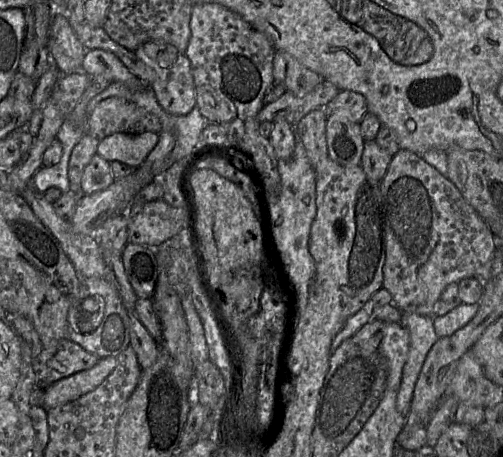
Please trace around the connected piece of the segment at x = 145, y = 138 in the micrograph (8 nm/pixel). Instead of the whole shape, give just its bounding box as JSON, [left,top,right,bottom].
[96,132,158,167]

